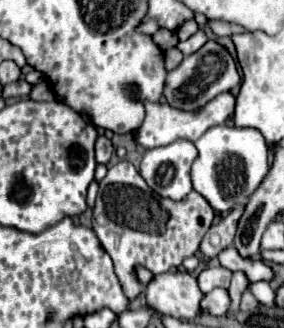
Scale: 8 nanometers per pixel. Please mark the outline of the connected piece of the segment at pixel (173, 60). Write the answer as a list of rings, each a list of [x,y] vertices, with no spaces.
[[[170,48],[164,52],[164,58],[166,58],[166,70],[174,70],[180,62],[182,62],[182,52],[178,48]]]

